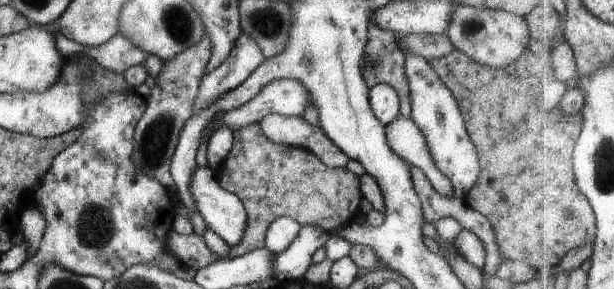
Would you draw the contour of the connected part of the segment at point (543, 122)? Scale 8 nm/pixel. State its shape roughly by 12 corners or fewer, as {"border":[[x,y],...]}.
{"border":[[550,54],[427,62],[480,160],[463,198],[501,258],[552,271],[597,238],[581,113]]}

